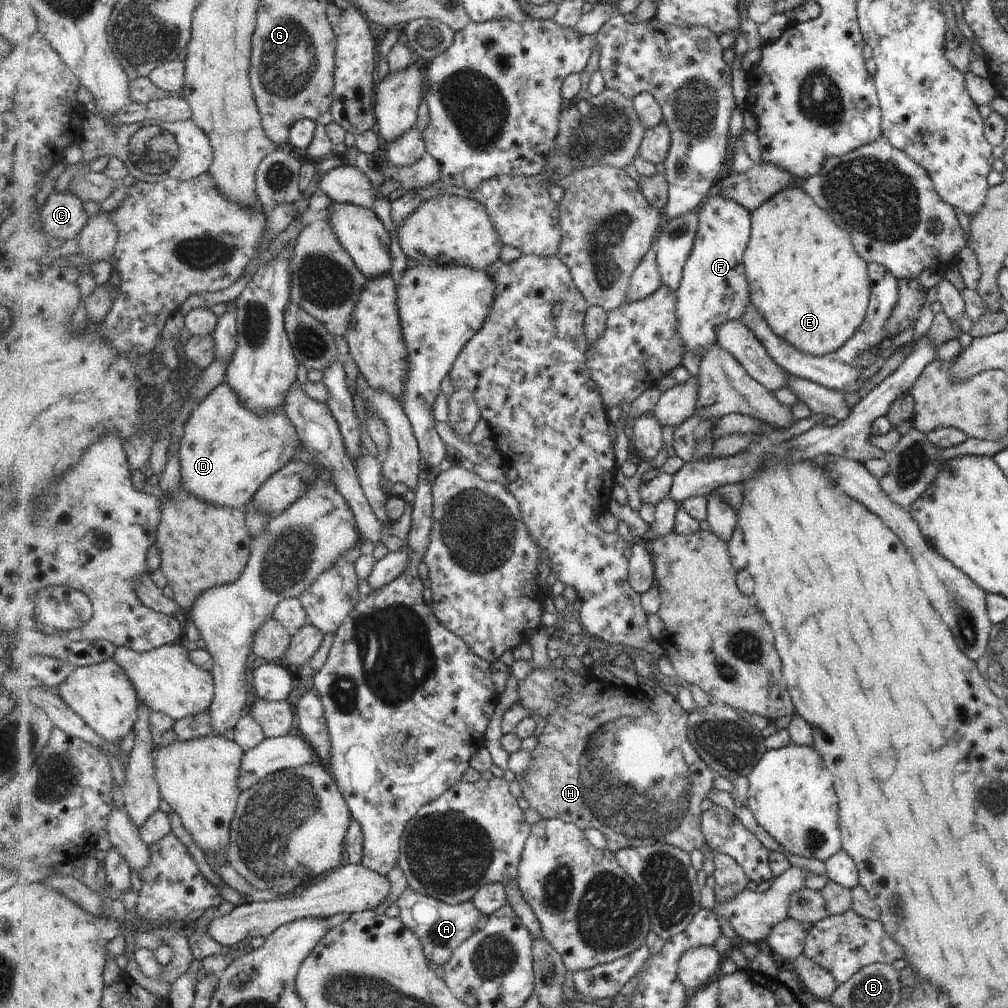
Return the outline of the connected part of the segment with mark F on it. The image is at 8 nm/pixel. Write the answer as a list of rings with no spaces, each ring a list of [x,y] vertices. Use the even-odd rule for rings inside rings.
[[[718,192],[710,196],[699,208],[700,227],[696,236],[692,255],[684,268],[684,279],[678,288],[677,316],[680,322],[680,335],[686,350],[697,353],[701,358],[719,340],[716,328],[729,321],[740,320],[747,312],[751,300],[748,276],[744,263],[744,252],[752,239],[752,212],[736,200],[728,199]]]

